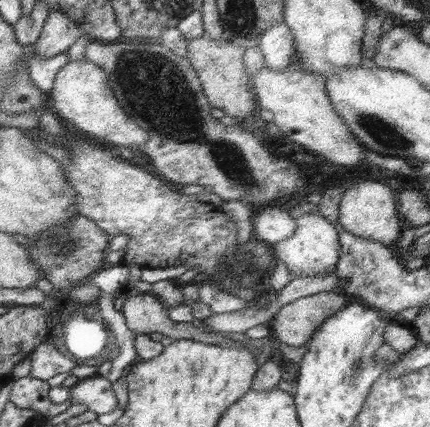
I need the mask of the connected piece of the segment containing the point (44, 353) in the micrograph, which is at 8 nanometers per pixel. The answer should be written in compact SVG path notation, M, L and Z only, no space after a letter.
M50 340L34 348L28 359L31 361L30 376L46 382L77 366L75 361L71 361L71 357L63 355Z

